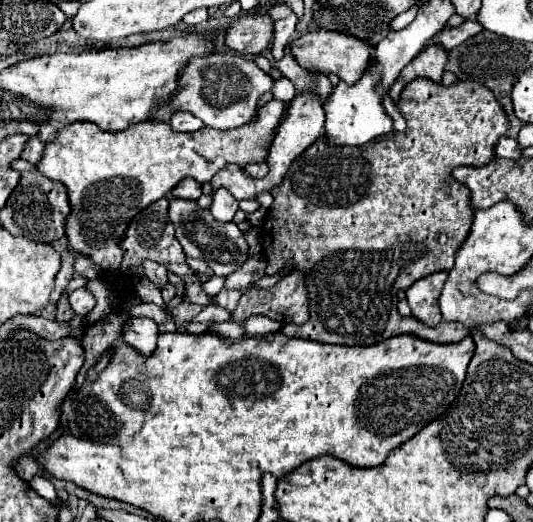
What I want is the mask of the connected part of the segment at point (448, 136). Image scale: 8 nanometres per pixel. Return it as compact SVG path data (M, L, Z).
M419 78L413 80L411 84L407 84L401 92L401 100L399 100L399 110L407 120L407 130L405 132L391 132L385 134L381 138L371 140L371 144L363 144L363 148L327 148L327 144L323 144L323 138L319 138L315 144L311 144L311 148L307 148L307 152L303 152L303 156L299 156L299 160L295 160L295 164L291 164L291 170L287 172L283 184L279 188L275 188L273 198L273 206L269 208L269 218L267 218L267 226L269 230L263 236L263 252L267 258L267 274L277 274L281 268L291 268L291 270L301 270L307 276L307 288L309 288L309 298L311 298L311 318L307 324L301 326L283 326L281 332L293 338L305 338L305 340L315 340L315 342L325 342L325 344L345 344L345 346L369 346L369 344L377 344L383 342L391 336L399 336L399 334L415 334L421 336L423 340L429 342L457 342L463 340L469 330L463 324L447 324L441 322L439 326L431 328L425 326L423 322L415 320L415 318L403 318L397 312L397 292L399 290L407 290L415 280L439 272L439 270L451 270L455 264L455 252L461 248L461 244L467 240L469 232L471 232L471 224L473 224L473 206L471 206L471 192L465 188L465 184L459 184L453 178L453 168L465 164L465 166L483 166L487 162L491 162L495 158L495 144L501 136L507 134L509 130L509 120L505 110L501 108L501 104L495 100L493 92L489 88L485 88L479 82L473 80L465 80L465 82L455 82L451 86L443 86L441 82L433 82L429 78Z

